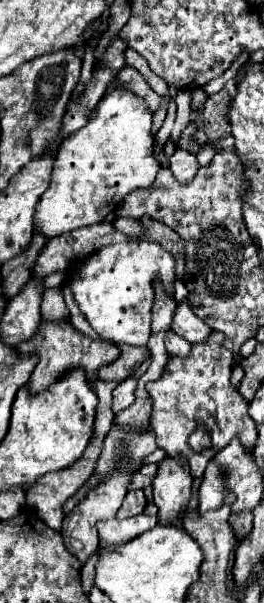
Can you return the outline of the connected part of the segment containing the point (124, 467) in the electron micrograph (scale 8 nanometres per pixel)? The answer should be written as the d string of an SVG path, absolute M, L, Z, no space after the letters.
M116 422L112 424L108 436L102 442L102 452L100 458L96 462L94 468L94 476L98 478L98 486L94 486L92 490L88 490L86 498L72 510L66 514L64 518L64 526L62 526L62 538L66 548L84 564L86 558L98 548L98 534L96 534L96 522L100 520L108 520L114 518L118 506L122 504L122 498L128 492L128 484L132 480L132 476L142 468L144 460L148 454L152 454L156 450L156 434L148 428L144 432L134 432L134 430L122 430Z

